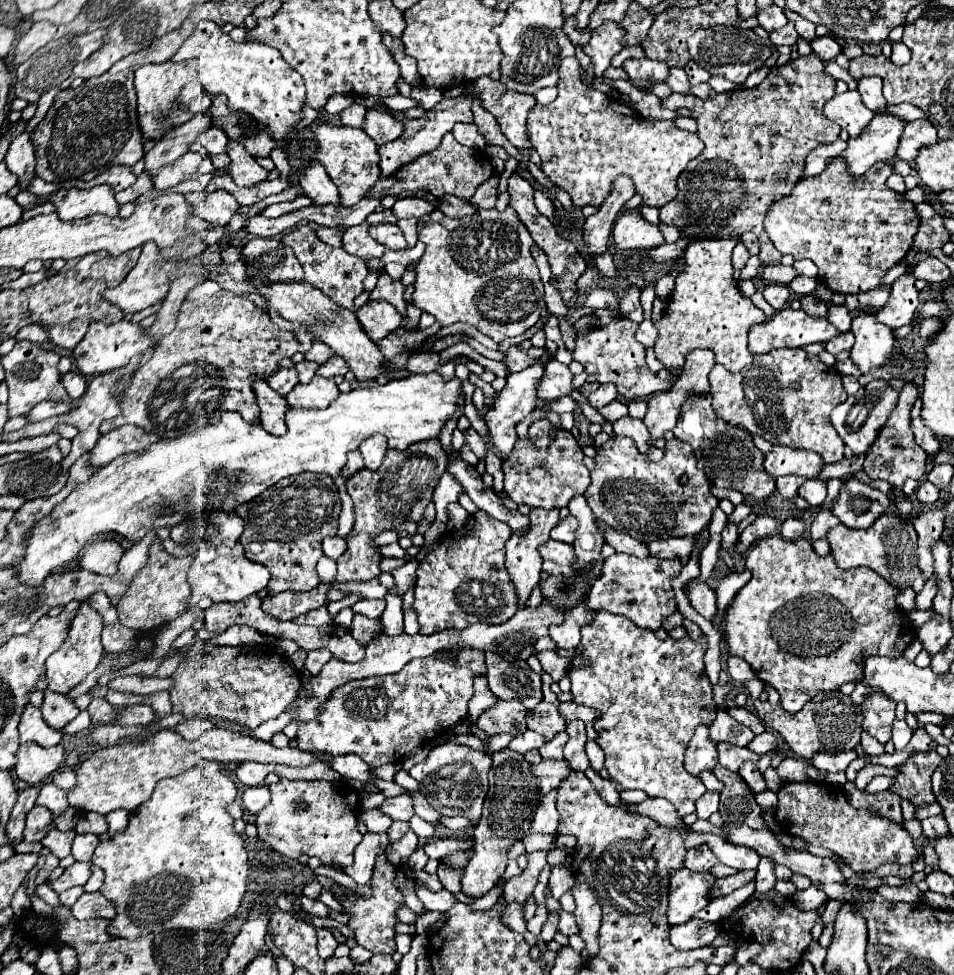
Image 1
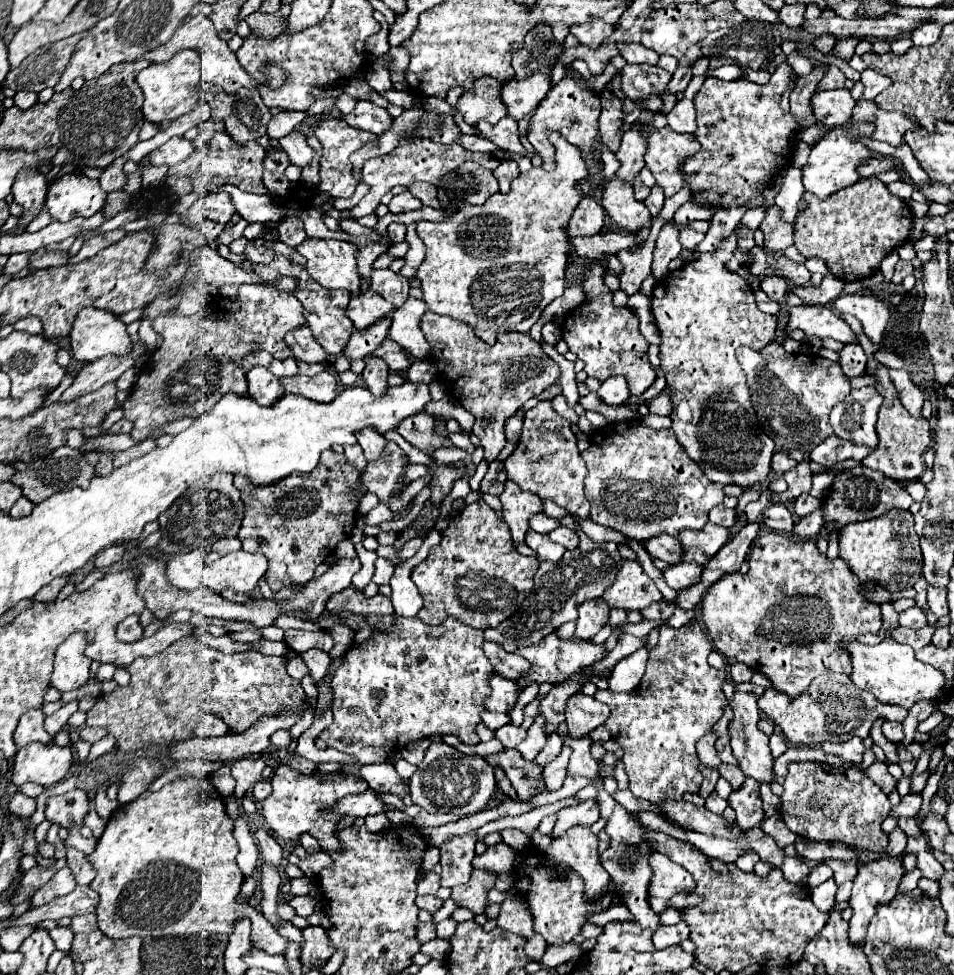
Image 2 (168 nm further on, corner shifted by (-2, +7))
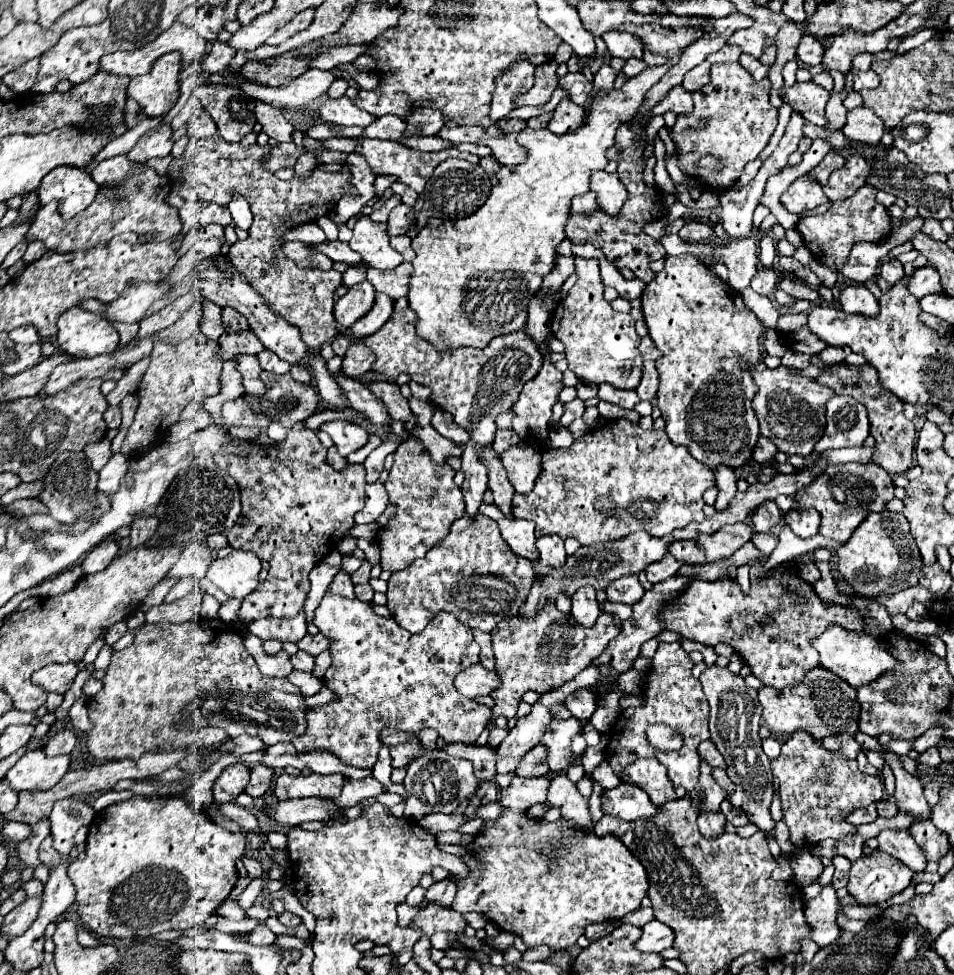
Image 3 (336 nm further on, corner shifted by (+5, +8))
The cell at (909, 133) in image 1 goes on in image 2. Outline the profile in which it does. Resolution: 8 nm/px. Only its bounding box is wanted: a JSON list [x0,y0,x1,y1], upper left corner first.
[873,110,919,146]

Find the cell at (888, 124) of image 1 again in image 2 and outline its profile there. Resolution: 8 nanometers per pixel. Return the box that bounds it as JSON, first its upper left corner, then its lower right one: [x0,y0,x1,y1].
[803,122,875,198]

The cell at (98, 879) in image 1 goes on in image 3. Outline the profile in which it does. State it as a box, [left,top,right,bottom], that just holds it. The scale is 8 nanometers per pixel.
[38,835,62,867]

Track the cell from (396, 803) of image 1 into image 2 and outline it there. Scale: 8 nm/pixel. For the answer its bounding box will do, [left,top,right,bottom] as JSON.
[331,788,385,818]

